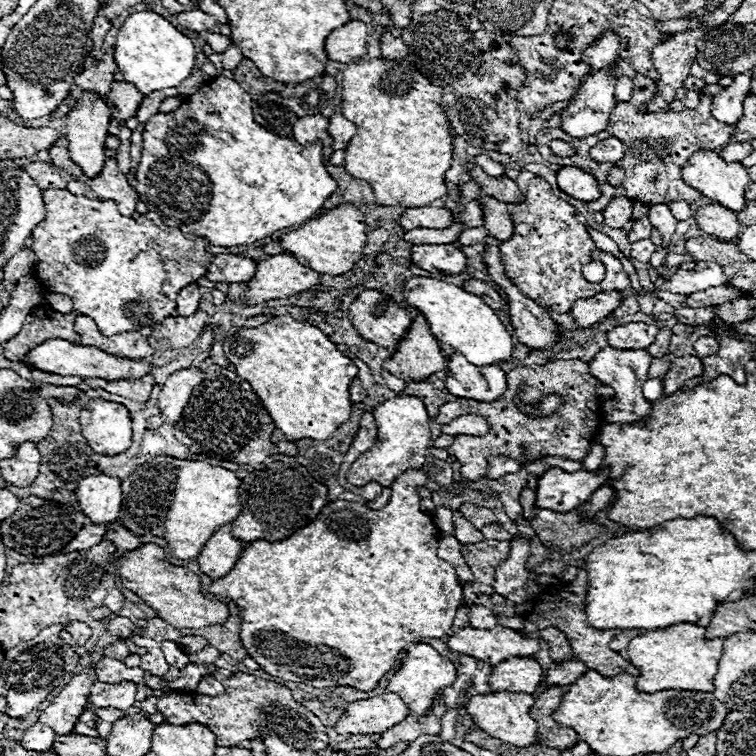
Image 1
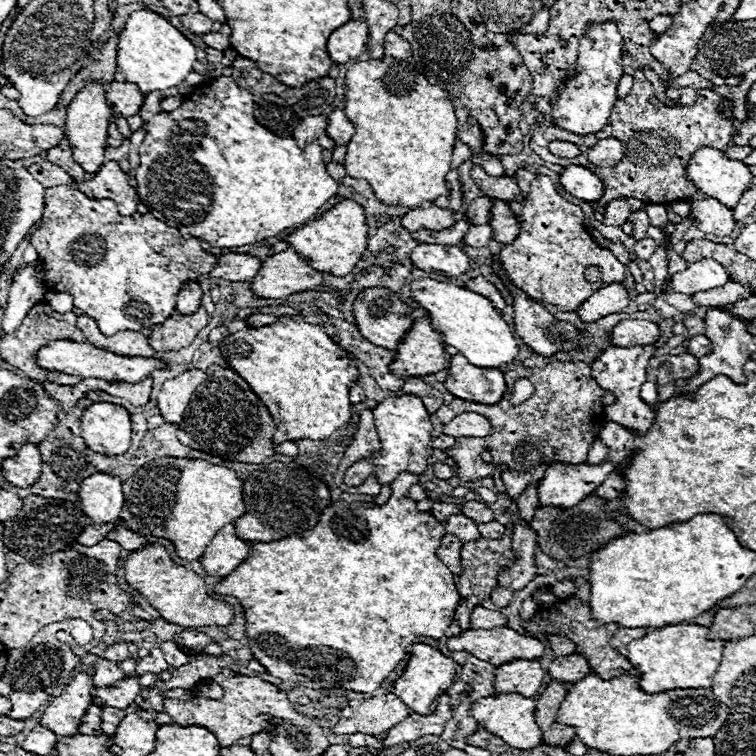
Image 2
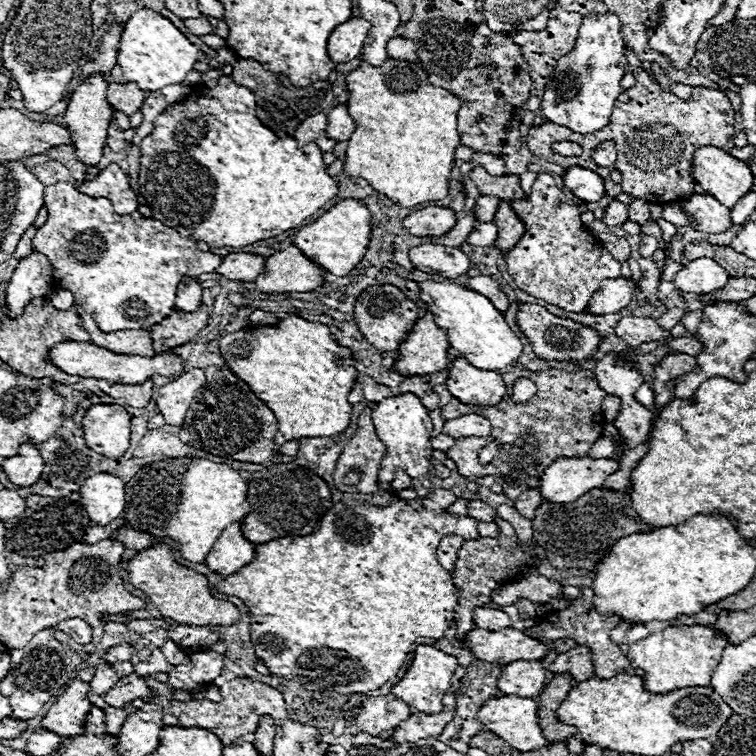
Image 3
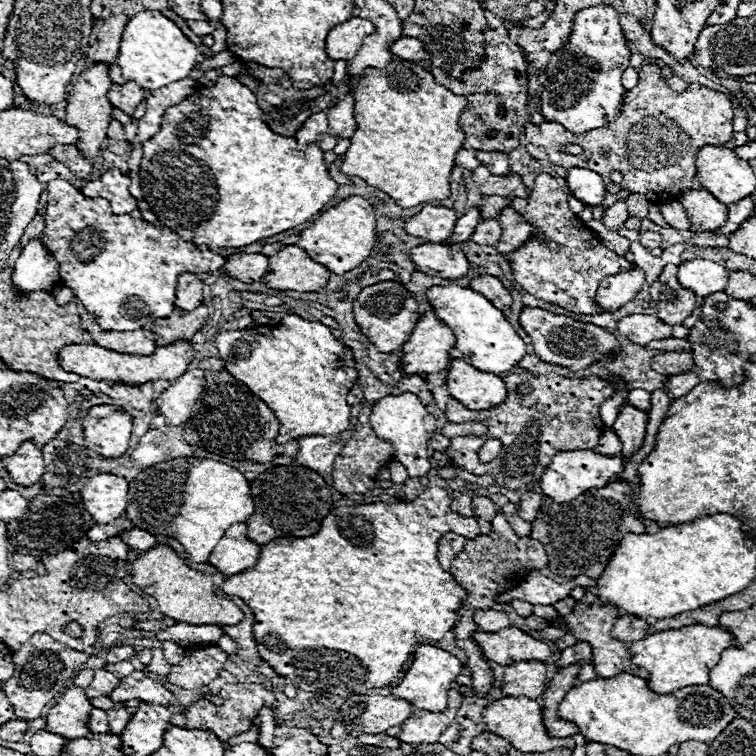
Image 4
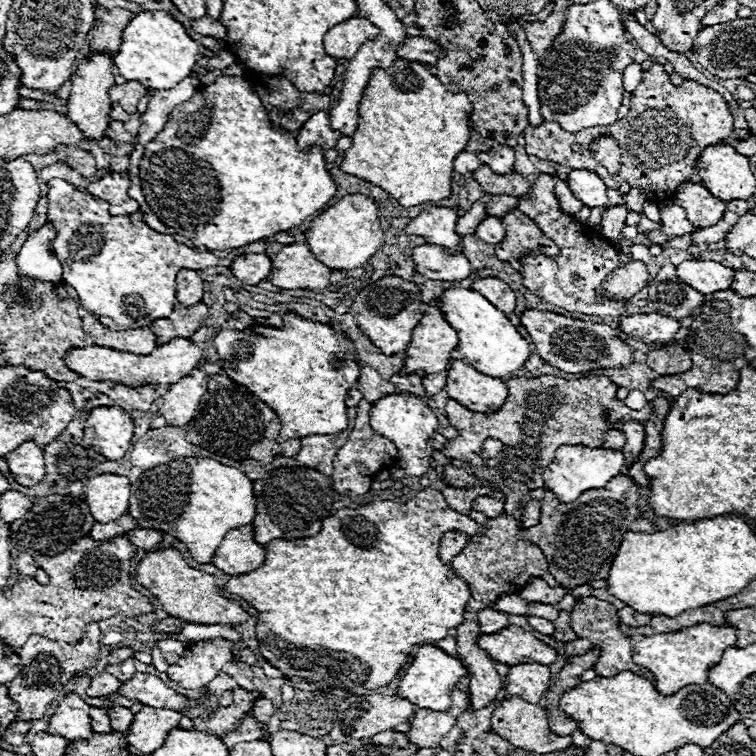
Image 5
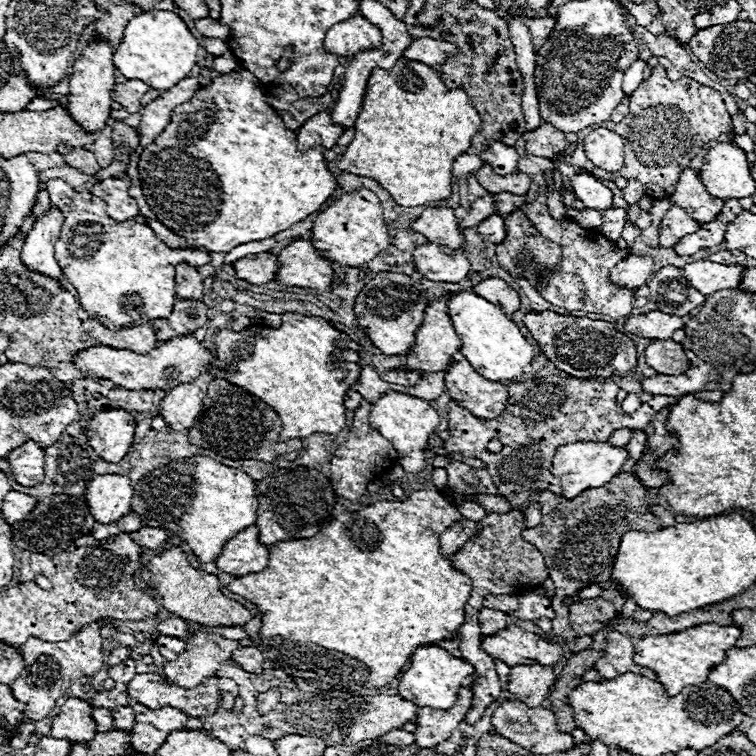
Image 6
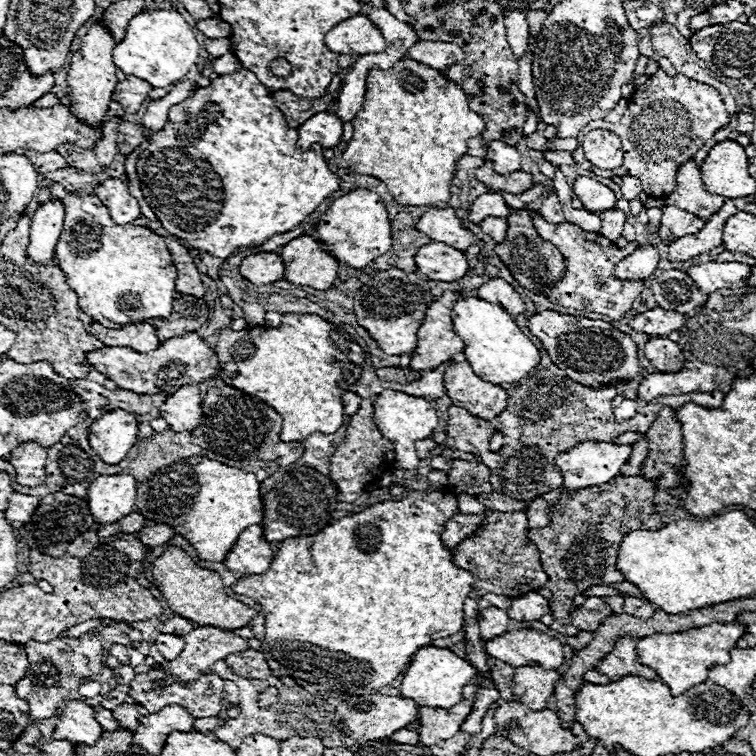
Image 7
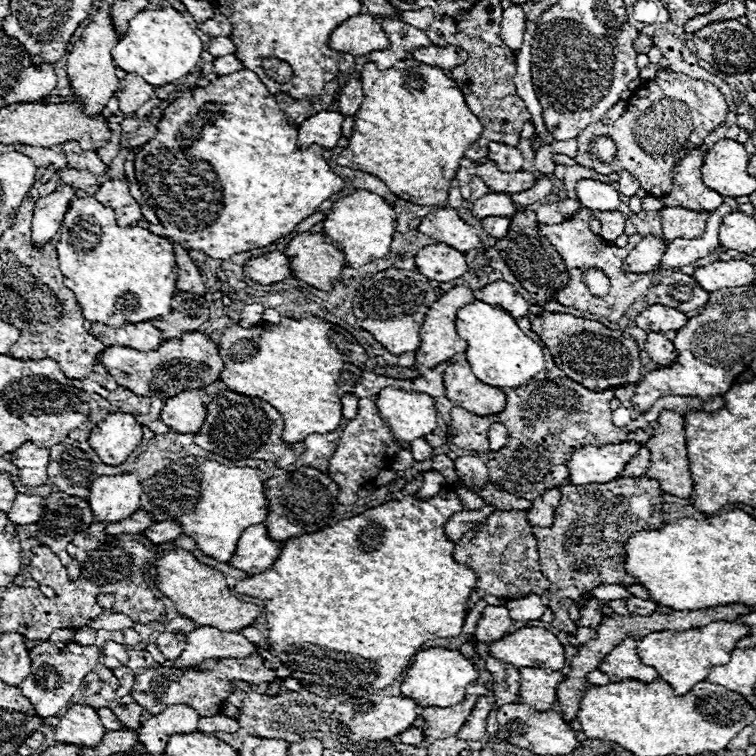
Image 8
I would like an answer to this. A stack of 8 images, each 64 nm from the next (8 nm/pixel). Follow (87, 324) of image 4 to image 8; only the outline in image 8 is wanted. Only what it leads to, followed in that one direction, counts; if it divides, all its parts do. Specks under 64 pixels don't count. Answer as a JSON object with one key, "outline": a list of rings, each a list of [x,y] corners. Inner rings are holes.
{"outline":[[[102,322],[92,324],[92,334],[102,340],[104,346],[128,346],[134,350],[156,350],[164,340],[158,328],[152,326],[152,322],[136,322],[136,324],[124,324],[120,328],[110,328]]]}

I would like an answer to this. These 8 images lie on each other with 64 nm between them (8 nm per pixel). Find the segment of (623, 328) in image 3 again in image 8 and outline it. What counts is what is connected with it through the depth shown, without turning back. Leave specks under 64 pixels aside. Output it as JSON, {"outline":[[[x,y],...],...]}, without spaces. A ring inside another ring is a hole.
{"outline":[[[662,304],[648,306],[636,318],[638,328],[644,328],[646,332],[662,332],[662,334],[668,330],[684,328],[686,322],[688,322],[688,318],[682,312],[678,312],[674,308],[666,308]]]}

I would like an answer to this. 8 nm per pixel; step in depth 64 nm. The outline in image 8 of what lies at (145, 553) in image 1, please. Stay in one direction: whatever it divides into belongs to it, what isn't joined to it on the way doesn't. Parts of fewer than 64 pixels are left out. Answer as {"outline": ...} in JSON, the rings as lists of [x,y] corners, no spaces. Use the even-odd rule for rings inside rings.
{"outline":[[[174,548],[174,552],[160,556],[154,566],[158,590],[174,602],[174,608],[180,616],[190,618],[198,626],[214,626],[222,632],[240,632],[242,628],[250,626],[260,614],[260,608],[256,604],[242,602],[230,594],[226,578],[218,570],[200,564],[190,552],[182,548]]]}

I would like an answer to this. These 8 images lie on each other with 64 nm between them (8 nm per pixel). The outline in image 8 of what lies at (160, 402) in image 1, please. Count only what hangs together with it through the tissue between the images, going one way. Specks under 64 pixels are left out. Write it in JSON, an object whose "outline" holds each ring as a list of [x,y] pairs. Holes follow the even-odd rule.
{"outline":[[[206,386],[202,390],[190,388],[180,392],[174,398],[168,398],[160,412],[162,422],[178,434],[198,432],[198,428],[202,428],[206,418],[206,404],[210,394],[212,394],[212,388]]]}

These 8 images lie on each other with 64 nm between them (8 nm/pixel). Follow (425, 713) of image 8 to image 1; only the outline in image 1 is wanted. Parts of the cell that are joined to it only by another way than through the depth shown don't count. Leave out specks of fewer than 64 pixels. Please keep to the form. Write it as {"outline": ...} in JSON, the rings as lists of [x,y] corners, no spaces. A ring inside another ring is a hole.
{"outline":[[[430,714],[430,716],[406,716],[406,720],[398,722],[394,728],[386,730],[380,734],[380,738],[376,740],[376,746],[386,750],[392,748],[396,742],[412,742],[416,740],[420,734],[440,734],[440,718]]]}

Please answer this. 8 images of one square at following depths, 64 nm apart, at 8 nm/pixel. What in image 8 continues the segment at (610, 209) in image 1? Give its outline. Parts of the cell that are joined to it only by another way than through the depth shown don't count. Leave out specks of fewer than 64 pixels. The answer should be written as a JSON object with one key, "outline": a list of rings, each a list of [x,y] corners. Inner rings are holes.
{"outline":[[[614,210],[614,212],[598,212],[596,218],[600,220],[600,226],[602,226],[600,236],[602,236],[604,240],[614,242],[614,240],[624,232],[626,216],[624,216],[622,212],[618,212],[618,210]]]}

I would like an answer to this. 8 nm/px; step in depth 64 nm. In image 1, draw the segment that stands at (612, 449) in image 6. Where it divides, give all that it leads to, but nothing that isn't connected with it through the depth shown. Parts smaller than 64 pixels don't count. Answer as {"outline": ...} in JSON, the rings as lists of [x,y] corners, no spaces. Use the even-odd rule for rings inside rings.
{"outline":[[[550,468],[538,478],[536,508],[550,508],[554,512],[570,512],[590,500],[592,492],[608,480],[608,472],[562,472]]]}

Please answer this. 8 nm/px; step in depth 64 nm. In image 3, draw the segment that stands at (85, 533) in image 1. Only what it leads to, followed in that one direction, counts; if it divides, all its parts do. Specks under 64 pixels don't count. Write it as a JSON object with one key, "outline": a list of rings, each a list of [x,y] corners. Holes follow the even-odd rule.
{"outline":[[[118,518],[118,520],[112,520],[110,524],[106,524],[106,528],[102,528],[102,526],[90,526],[88,530],[86,530],[86,534],[84,534],[84,542],[86,544],[96,544],[96,542],[100,542],[100,540],[106,540],[106,538],[110,538],[110,534],[114,532],[114,530],[118,530],[120,526],[124,526],[126,522],[122,520],[122,518]]]}

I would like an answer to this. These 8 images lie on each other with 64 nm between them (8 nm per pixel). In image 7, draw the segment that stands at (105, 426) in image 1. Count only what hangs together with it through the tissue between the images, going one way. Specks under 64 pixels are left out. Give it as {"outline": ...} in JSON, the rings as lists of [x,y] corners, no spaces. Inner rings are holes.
{"outline":[[[124,410],[106,412],[92,422],[88,440],[106,464],[118,464],[138,440],[138,422],[134,414]]]}

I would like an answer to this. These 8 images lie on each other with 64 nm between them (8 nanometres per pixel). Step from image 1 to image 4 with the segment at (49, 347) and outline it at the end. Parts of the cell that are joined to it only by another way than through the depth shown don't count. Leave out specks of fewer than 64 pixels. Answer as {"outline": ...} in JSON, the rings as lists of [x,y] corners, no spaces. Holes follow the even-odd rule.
{"outline":[[[174,342],[170,346],[156,348],[152,356],[138,356],[138,354],[120,354],[114,350],[106,350],[96,344],[66,344],[58,350],[58,362],[66,372],[74,372],[84,378],[94,380],[112,380],[122,384],[146,384],[152,380],[176,380],[188,370],[194,352],[190,342]]]}

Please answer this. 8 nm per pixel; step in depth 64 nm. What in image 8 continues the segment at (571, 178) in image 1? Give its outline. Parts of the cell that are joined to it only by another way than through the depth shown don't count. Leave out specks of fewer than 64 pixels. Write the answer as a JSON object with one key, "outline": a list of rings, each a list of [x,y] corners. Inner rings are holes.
{"outline":[[[590,178],[580,180],[576,184],[576,196],[578,196],[580,204],[590,210],[610,212],[610,208],[620,206],[620,194],[610,184],[590,180]]]}

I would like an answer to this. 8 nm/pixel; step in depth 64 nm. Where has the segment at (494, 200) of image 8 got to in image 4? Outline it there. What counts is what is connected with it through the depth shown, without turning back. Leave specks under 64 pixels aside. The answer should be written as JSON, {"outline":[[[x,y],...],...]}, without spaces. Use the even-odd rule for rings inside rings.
{"outline":[[[478,208],[468,210],[464,216],[458,218],[456,228],[454,228],[454,232],[452,232],[452,236],[450,236],[450,240],[448,240],[446,244],[460,244],[460,242],[466,242],[466,240],[472,236],[472,232],[474,232],[474,228],[476,228],[478,222],[482,222],[480,210],[478,210]]]}

